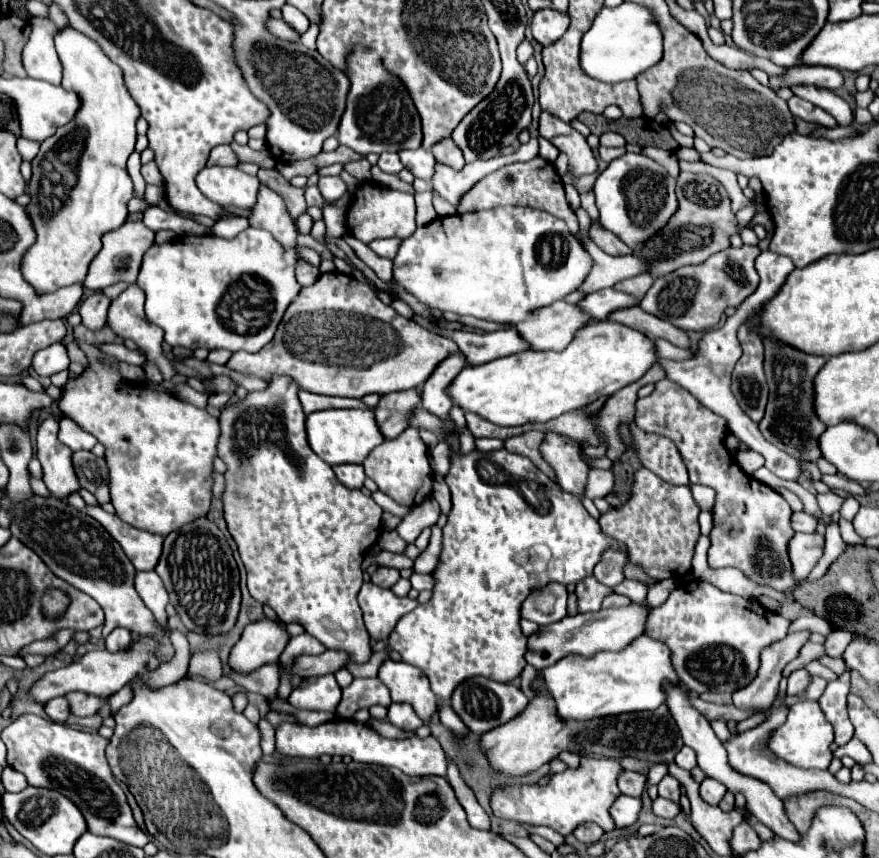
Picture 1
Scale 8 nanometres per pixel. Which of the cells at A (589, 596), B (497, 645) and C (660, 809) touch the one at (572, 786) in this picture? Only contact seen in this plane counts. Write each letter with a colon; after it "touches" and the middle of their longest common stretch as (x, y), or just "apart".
A: apart
B: apart
C: apart

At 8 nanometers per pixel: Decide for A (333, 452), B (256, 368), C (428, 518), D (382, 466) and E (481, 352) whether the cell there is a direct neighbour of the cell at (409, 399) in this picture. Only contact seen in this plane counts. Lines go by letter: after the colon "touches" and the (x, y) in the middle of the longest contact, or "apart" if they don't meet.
A: touches (378, 424)
B: touches (402, 390)
C: apart
D: touches (397, 435)
E: apart

